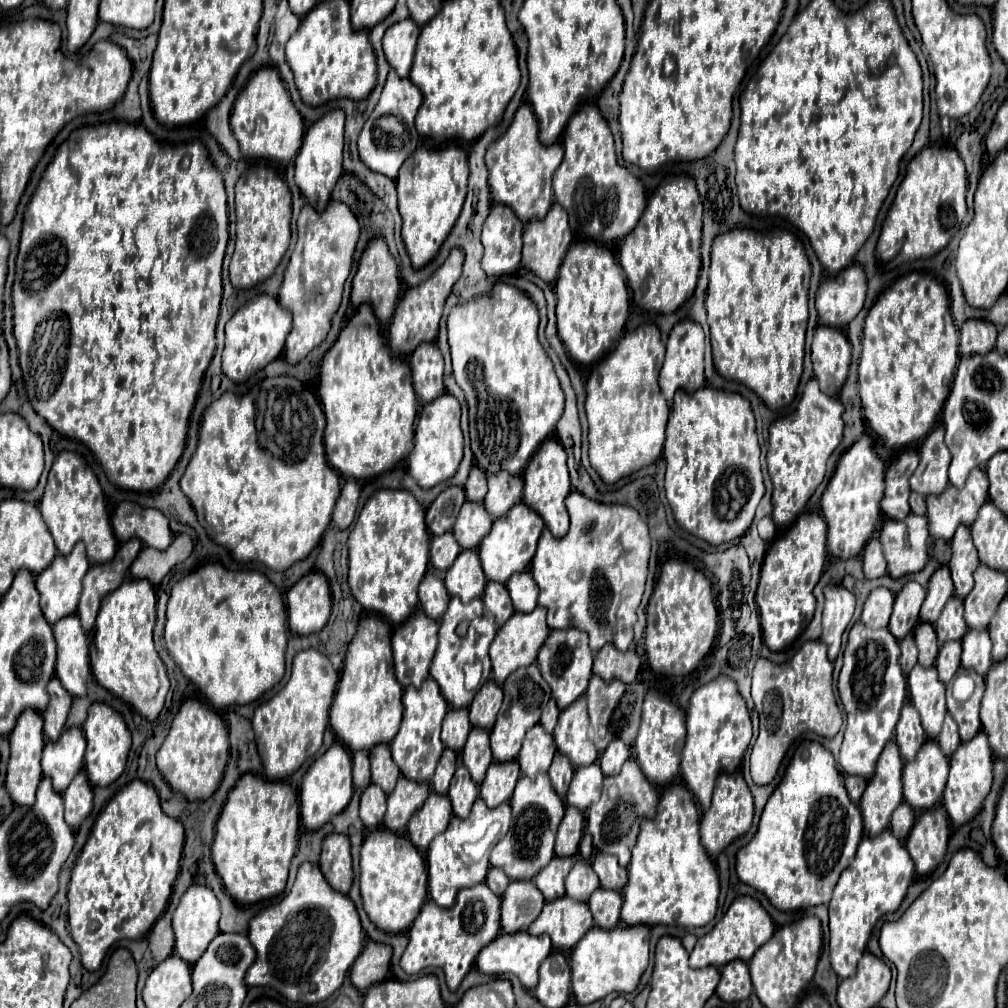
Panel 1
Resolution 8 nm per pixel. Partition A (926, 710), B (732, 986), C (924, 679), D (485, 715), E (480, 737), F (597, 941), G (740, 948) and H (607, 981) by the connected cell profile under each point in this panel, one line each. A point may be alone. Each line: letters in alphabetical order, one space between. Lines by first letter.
A C
B
D
E
F H
G

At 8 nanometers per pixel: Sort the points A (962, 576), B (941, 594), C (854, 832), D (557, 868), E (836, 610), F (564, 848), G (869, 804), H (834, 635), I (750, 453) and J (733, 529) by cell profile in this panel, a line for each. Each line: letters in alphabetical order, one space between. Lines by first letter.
A
B
C
D
E H
F
G
I J

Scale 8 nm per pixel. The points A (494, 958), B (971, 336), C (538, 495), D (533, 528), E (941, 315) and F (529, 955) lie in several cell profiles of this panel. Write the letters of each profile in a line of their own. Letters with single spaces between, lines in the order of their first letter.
A F
B
C
D
E

